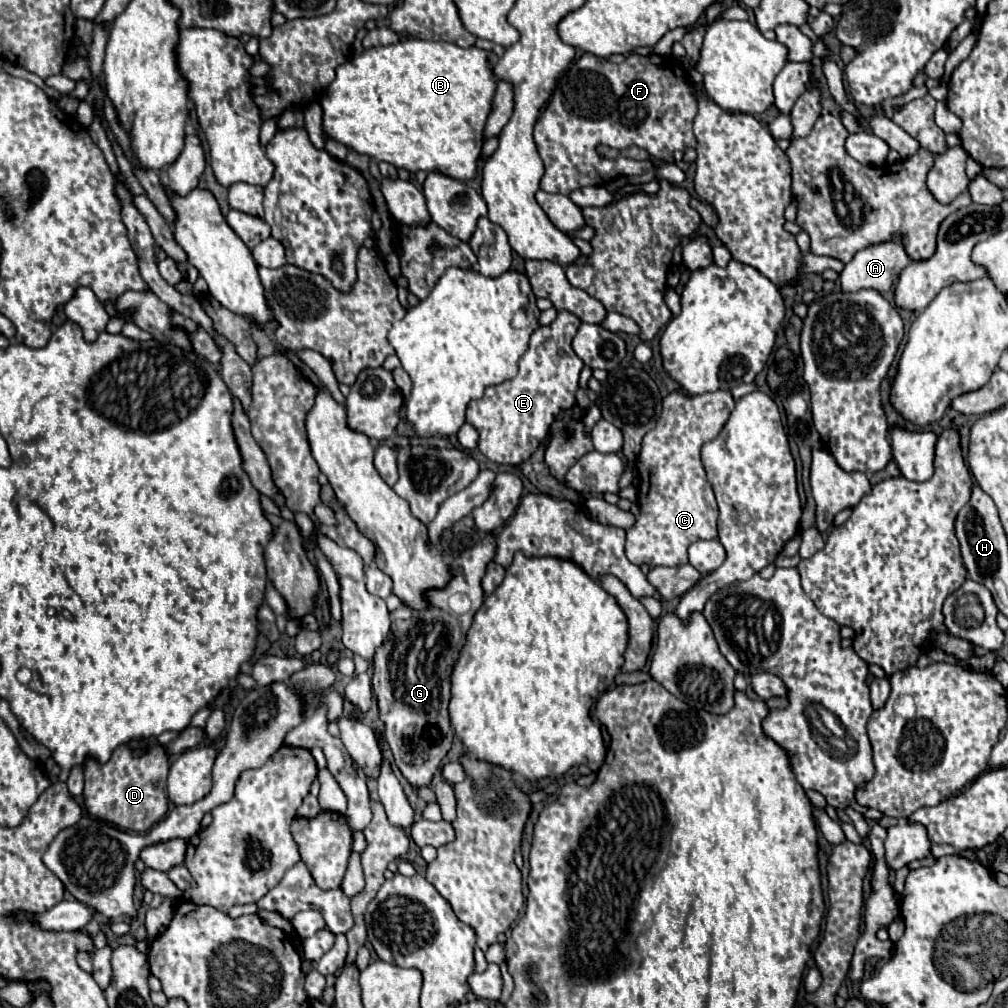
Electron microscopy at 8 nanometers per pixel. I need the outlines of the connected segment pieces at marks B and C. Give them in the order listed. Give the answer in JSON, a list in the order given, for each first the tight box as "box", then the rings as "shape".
[{"box":[319,39,497,181],"shape":[[[407,39],[407,41],[399,41],[395,45],[387,45],[387,47],[365,49],[361,55],[339,65],[335,81],[331,81],[323,89],[323,95],[319,99],[319,105],[323,109],[323,135],[333,137],[341,145],[351,147],[353,151],[357,151],[361,155],[369,155],[377,161],[387,161],[387,163],[395,165],[397,169],[407,169],[409,173],[417,173],[417,171],[431,173],[431,171],[435,171],[435,173],[443,173],[443,175],[459,179],[459,181],[467,181],[467,179],[475,177],[475,171],[477,171],[477,159],[479,159],[481,145],[483,145],[483,141],[479,141],[479,133],[483,133],[487,113],[491,111],[491,97],[493,97],[495,85],[497,85],[495,77],[491,77],[491,67],[487,65],[487,57],[489,57],[489,53],[483,49],[477,49],[477,47],[463,49],[463,47],[453,45],[453,43],[423,41],[423,39]]]},{"box":[627,391,735,565],"shape":[[[673,391],[663,399],[663,413],[657,421],[657,427],[651,429],[641,445],[641,453],[637,459],[637,473],[639,473],[639,491],[637,491],[637,503],[639,503],[639,517],[633,523],[631,529],[627,529],[627,559],[635,565],[685,565],[687,561],[687,547],[699,539],[715,539],[717,537],[717,503],[713,489],[707,481],[699,451],[705,441],[715,439],[727,417],[731,415],[731,409],[735,407],[735,401],[729,391],[713,391],[707,395],[681,395]]]}]

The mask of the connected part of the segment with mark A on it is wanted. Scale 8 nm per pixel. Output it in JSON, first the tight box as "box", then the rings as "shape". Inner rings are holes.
{"box":[839,241,911,291],"shape":[[[885,241],[877,245],[869,245],[855,253],[855,257],[845,265],[843,273],[839,275],[843,291],[859,291],[859,289],[875,289],[875,291],[889,291],[893,281],[899,277],[899,271],[903,271],[911,263],[911,257],[907,255],[903,243],[899,241]]]}

